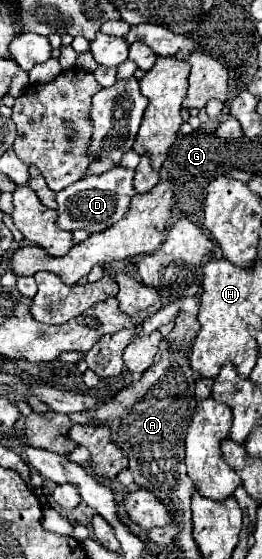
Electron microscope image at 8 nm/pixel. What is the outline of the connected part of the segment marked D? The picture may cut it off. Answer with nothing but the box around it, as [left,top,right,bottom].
[57,168,135,232]

